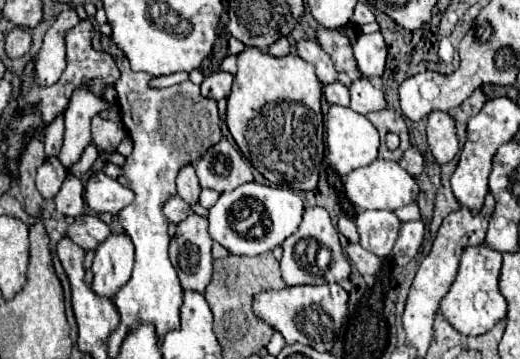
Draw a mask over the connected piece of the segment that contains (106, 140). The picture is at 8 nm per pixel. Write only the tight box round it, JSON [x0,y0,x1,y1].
[91,116,125,152]

